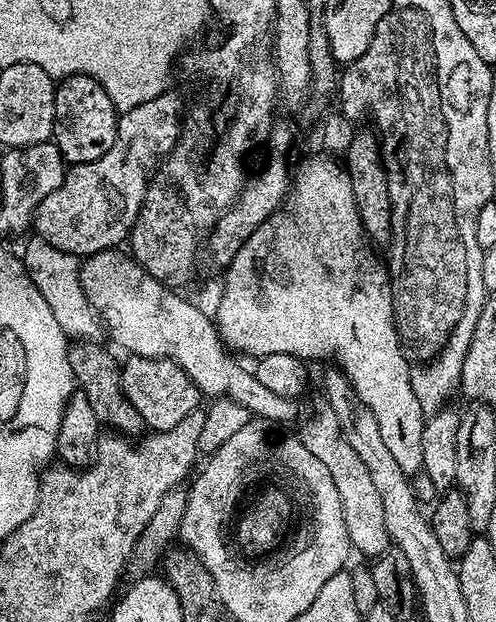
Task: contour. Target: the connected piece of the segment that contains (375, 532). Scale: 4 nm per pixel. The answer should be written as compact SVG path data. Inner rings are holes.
M321 405L313 419L302 425L299 438L303 445L307 445L309 452L323 461L327 473L331 473L331 481L335 481L335 489L339 489L339 501L343 501L343 521L347 521L350 548L354 552L362 551L368 557L376 557L390 550L379 493L367 473L367 465L363 465L363 460L351 449L347 437L343 437L343 429L339 429L339 421L335 421L335 413L331 413L329 406Z

